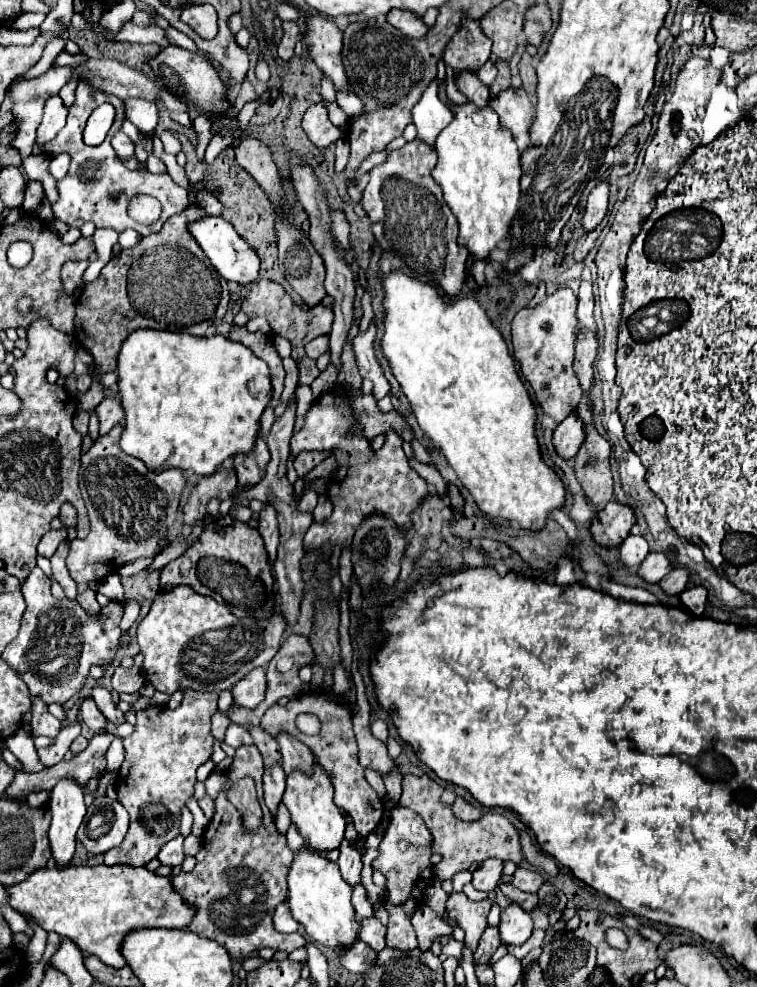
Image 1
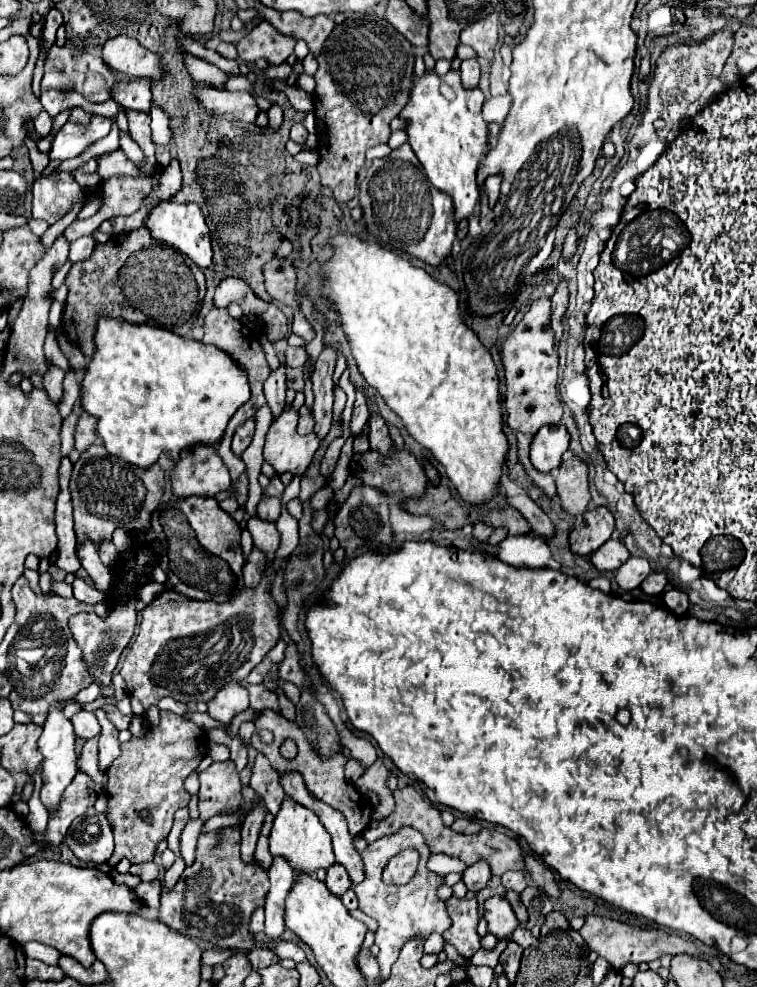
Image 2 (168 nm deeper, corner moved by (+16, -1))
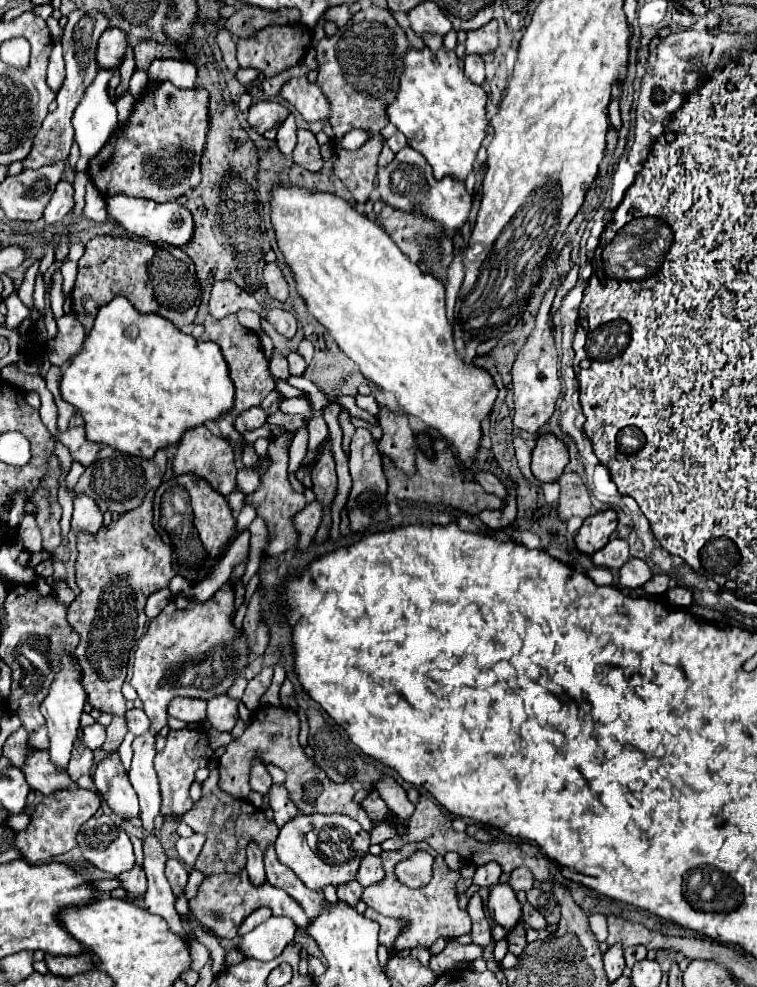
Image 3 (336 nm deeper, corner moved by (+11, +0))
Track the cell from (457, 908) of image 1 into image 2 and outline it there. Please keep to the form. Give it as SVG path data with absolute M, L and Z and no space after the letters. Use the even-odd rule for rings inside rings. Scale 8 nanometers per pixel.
M450 898L446 902L448 914L452 916L452 928L444 934L444 940L450 942L462 956L470 958L476 950L480 950L480 936L476 932L478 926L478 904L468 898Z

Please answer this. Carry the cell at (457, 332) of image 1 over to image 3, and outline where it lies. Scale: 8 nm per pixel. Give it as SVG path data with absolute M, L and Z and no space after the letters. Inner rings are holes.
M275 187L273 189L273 201L271 201L271 223L275 227L275 233L277 233L277 245L281 249L281 253L285 255L285 261L287 265L291 267L293 271L293 277L297 281L297 291L299 295L305 299L311 315L333 335L333 339L337 341L337 345L341 347L341 351L353 359L361 373L373 381L377 387L381 387L383 391L391 391L397 399L397 403L401 405L401 409L409 415L415 415L415 417L421 417L421 421L439 431L439 435L449 441L455 451L457 451L457 457L461 463L465 461L473 461L479 453L479 443L481 443L481 423L485 417L491 415L493 411L493 403L497 399L497 387L495 387L495 381L493 377L473 365L473 363L465 363L461 359L461 355L457 353L457 347L455 347L455 339L453 339L453 329L449 325L449 319L447 319L447 309L445 309L445 289L443 289L443 283L433 277L433 275L425 275L425 271L421 271L421 267L417 263L411 263L407 255L401 253L401 249L395 245L395 241L379 227L375 225L367 215L359 213L355 207L351 207L347 201L335 197L335 195L329 195L329 193L315 193L315 191L307 191L307 189L299 189L299 187Z

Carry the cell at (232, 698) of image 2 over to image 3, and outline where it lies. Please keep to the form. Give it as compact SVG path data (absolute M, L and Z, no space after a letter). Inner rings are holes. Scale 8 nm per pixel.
M217 695L207 703L207 719L213 723L217 731L231 731L237 723L239 699L229 695Z

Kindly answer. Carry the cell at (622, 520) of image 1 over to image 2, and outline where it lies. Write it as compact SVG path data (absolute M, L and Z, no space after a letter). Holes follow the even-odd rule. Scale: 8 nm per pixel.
M594 508L582 516L582 522L570 532L570 548L578 556L590 556L612 534L614 516L608 508Z

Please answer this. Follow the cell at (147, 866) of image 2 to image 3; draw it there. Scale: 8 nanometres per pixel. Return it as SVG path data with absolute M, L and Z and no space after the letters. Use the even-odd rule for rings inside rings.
M133 865L133 871L125 871L119 875L119 881L123 883L123 889L127 889L133 897L139 897L147 889L147 877L145 871L139 865Z

